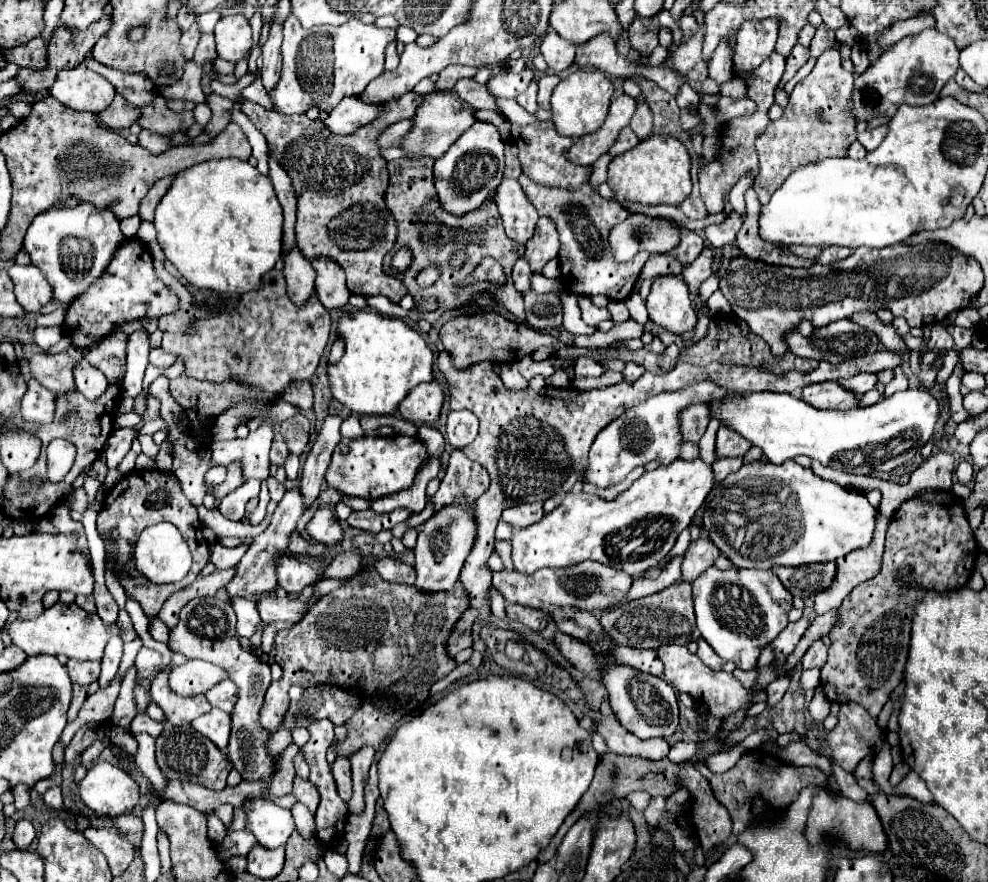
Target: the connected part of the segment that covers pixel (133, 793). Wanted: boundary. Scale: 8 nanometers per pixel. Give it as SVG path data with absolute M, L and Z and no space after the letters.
M94 762L78 782L80 800L102 816L118 816L138 804L138 784L128 772L108 762Z

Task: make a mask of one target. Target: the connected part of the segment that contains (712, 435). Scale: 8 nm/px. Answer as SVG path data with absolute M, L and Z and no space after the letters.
M712 418L708 428L706 428L706 434L702 436L702 440L698 442L700 446L700 458L706 462L706 464L712 464L716 460L716 450L714 450L714 442L716 442L716 432L720 428L720 420L718 418Z

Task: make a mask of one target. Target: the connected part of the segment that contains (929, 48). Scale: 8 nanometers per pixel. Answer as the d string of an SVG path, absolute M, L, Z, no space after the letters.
M936 28L908 36L874 60L864 74L856 76L852 90L852 116L856 122L868 122L880 114L892 118L902 104L932 104L942 86L954 78L956 70L958 48L950 36L938 32Z

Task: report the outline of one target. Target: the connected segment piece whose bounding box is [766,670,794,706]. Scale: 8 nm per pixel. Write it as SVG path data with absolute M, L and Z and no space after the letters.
M792 670L788 676L778 678L778 680L774 680L772 684L768 684L768 688L766 688L766 694L768 694L768 706L774 706L774 704L778 704L778 702L782 700L784 692L788 690L788 684L790 684L792 674L794 674L794 670Z

